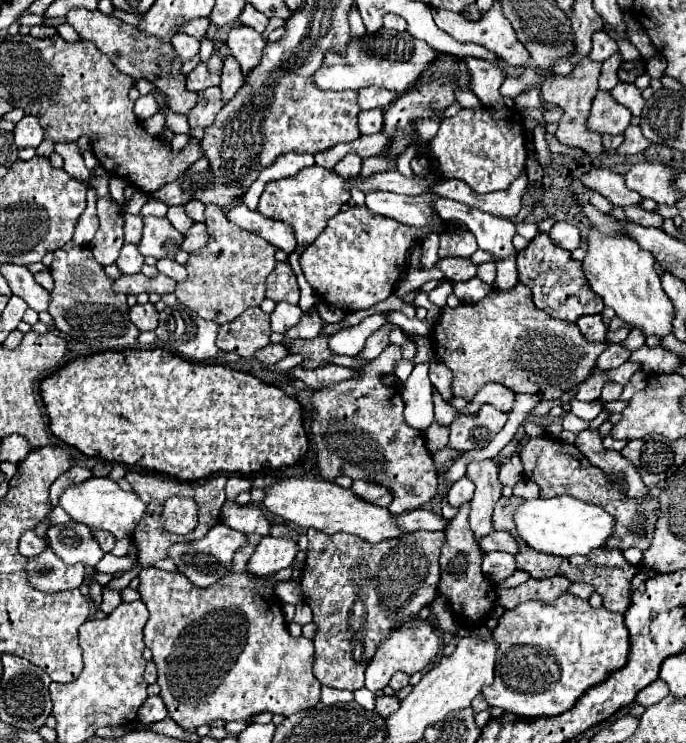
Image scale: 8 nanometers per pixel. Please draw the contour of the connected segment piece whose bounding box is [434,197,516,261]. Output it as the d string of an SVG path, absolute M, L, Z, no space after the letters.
M444 197L436 199L434 209L444 221L450 221L450 219L462 221L468 227L468 231L474 233L478 247L492 253L498 261L516 253L512 245L512 237L516 235L516 225L510 223L508 219L484 213L476 207L468 207L464 203L444 199Z

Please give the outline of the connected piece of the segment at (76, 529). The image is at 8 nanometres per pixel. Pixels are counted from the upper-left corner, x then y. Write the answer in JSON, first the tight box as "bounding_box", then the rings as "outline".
{"bounding_box":[46,523,102,567],"outline":[[[64,523],[54,525],[46,533],[52,551],[68,565],[84,563],[88,567],[94,567],[102,557],[102,549],[98,541],[92,535],[92,529],[84,523]]]}

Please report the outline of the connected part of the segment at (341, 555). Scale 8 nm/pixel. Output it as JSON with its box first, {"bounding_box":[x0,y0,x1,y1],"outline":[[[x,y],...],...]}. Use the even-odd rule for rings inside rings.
{"bounding_box":[302,529,444,691],"outline":[[[308,529],[308,559],[302,575],[302,595],[304,601],[312,607],[314,623],[316,623],[316,657],[314,657],[314,677],[328,687],[356,691],[364,687],[364,669],[368,661],[376,653],[376,645],[384,641],[384,633],[392,629],[392,625],[402,625],[408,617],[420,613],[424,605],[430,605],[436,597],[436,587],[440,579],[440,547],[444,543],[442,531],[414,531],[406,533],[398,539],[388,539],[384,543],[368,545],[368,541],[356,535],[324,535]]]}

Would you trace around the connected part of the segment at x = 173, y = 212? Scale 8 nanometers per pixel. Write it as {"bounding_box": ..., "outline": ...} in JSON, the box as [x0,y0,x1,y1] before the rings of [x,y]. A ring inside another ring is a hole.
{"bounding_box":[166,207,194,233],"outline":[[[170,207],[166,217],[170,219],[170,223],[172,223],[180,233],[186,233],[186,231],[194,225],[194,221],[184,213],[184,207]]]}

